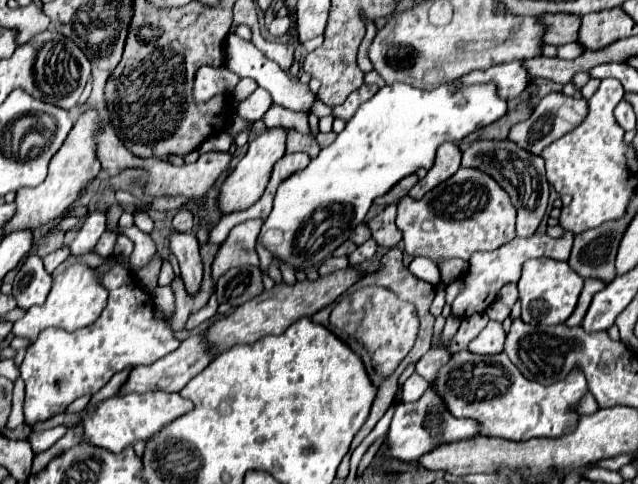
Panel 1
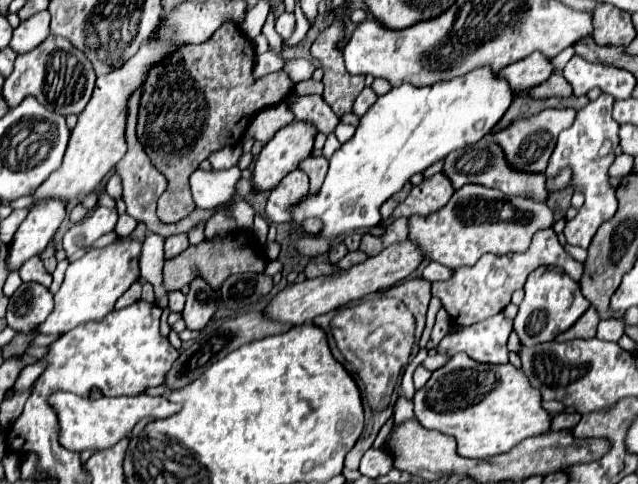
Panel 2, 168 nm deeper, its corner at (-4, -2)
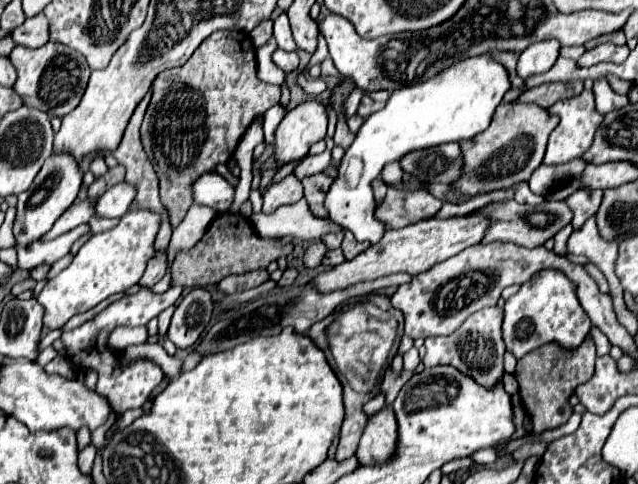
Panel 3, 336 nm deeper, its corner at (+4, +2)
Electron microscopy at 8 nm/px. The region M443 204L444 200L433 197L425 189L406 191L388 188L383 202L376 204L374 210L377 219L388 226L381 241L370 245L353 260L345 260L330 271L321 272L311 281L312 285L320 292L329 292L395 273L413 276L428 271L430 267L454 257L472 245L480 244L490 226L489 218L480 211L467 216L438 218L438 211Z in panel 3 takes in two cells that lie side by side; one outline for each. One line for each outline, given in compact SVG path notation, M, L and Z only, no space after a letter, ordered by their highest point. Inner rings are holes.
M388 188L383 202L376 204L374 214L392 229L438 216L444 200L433 197L425 189L415 191Z
M478 211L467 216L453 216L448 218L432 217L412 223L401 229L388 227L381 241L370 245L366 251L354 257L330 271L321 272L311 281L312 285L320 292L341 290L363 281L373 281L393 275L395 273L407 273L411 276L428 271L437 263L442 263L461 253L464 249L477 245L485 238L487 228L490 226L489 218Z

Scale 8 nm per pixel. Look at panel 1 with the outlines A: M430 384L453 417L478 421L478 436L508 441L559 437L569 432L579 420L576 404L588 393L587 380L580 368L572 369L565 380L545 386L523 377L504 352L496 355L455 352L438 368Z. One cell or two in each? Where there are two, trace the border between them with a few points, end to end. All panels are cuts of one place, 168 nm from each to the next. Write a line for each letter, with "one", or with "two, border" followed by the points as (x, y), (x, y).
A: one

